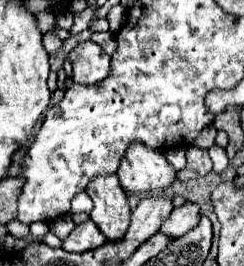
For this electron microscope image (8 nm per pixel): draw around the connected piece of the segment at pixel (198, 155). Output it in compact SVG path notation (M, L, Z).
M190 147L186 149L186 167L176 173L180 181L190 181L196 177L204 177L212 171L212 161L208 157L206 149L200 147Z

